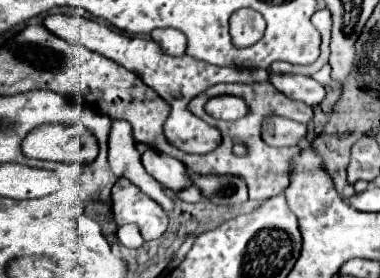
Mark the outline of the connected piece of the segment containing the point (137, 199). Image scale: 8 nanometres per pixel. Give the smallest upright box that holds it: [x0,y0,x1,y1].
[111,178,167,240]

